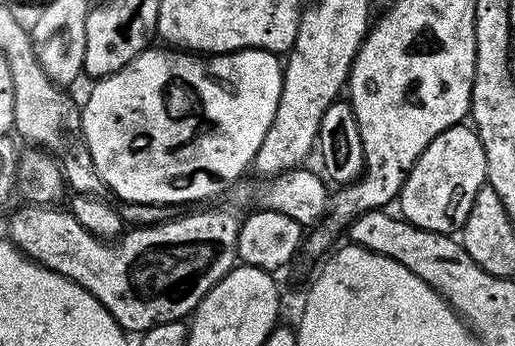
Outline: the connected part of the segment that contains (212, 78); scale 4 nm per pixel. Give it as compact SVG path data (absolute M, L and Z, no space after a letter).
M149 48L141 52L136 59L114 72L108 77L102 77L89 92L88 99L82 102L84 115L84 135L90 148L90 156L94 156L94 164L109 191L117 194L117 199L126 202L145 202L146 204L162 204L174 206L184 202L196 202L199 198L212 198L224 189L235 187L241 181L244 169L251 167L256 161L256 153L262 144L262 136L266 136L266 128L274 120L274 112L278 108L278 100L284 83L282 62L277 55L268 50L236 50L233 54L213 54L197 56L192 52L177 52L172 48L156 50Z

